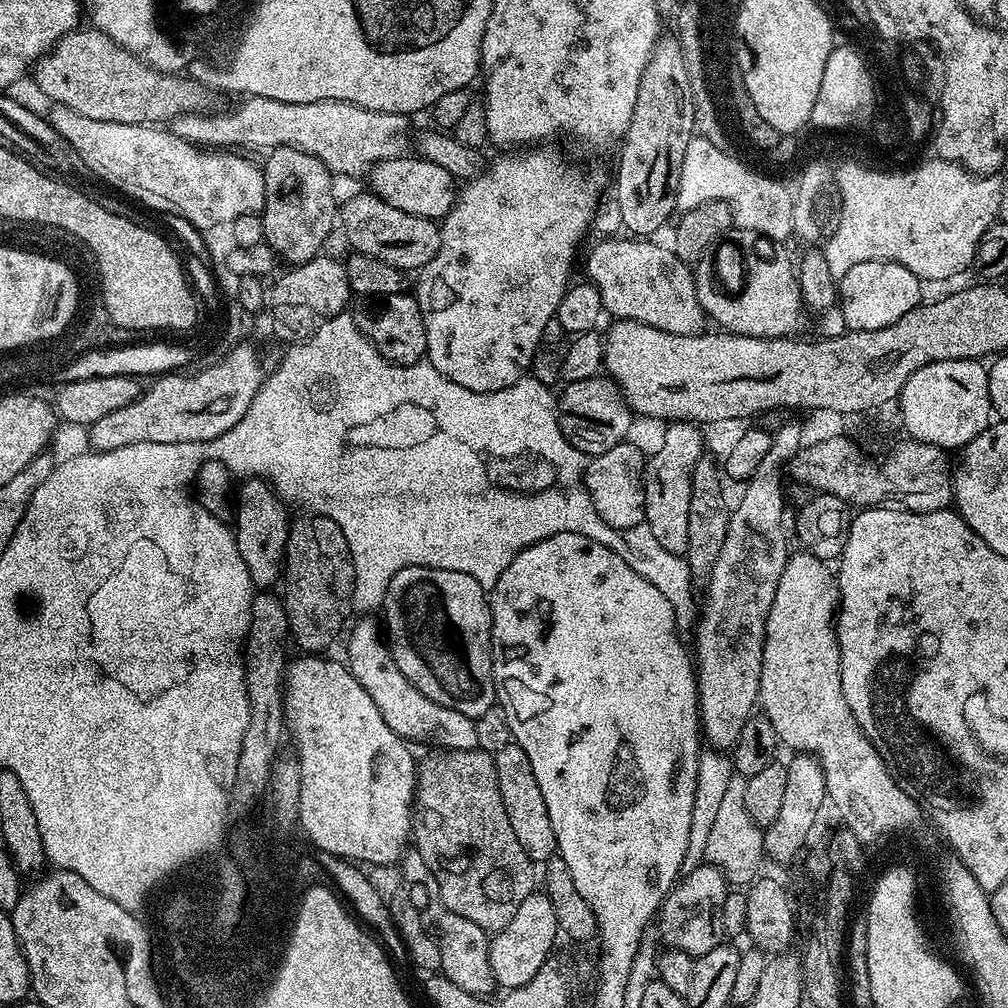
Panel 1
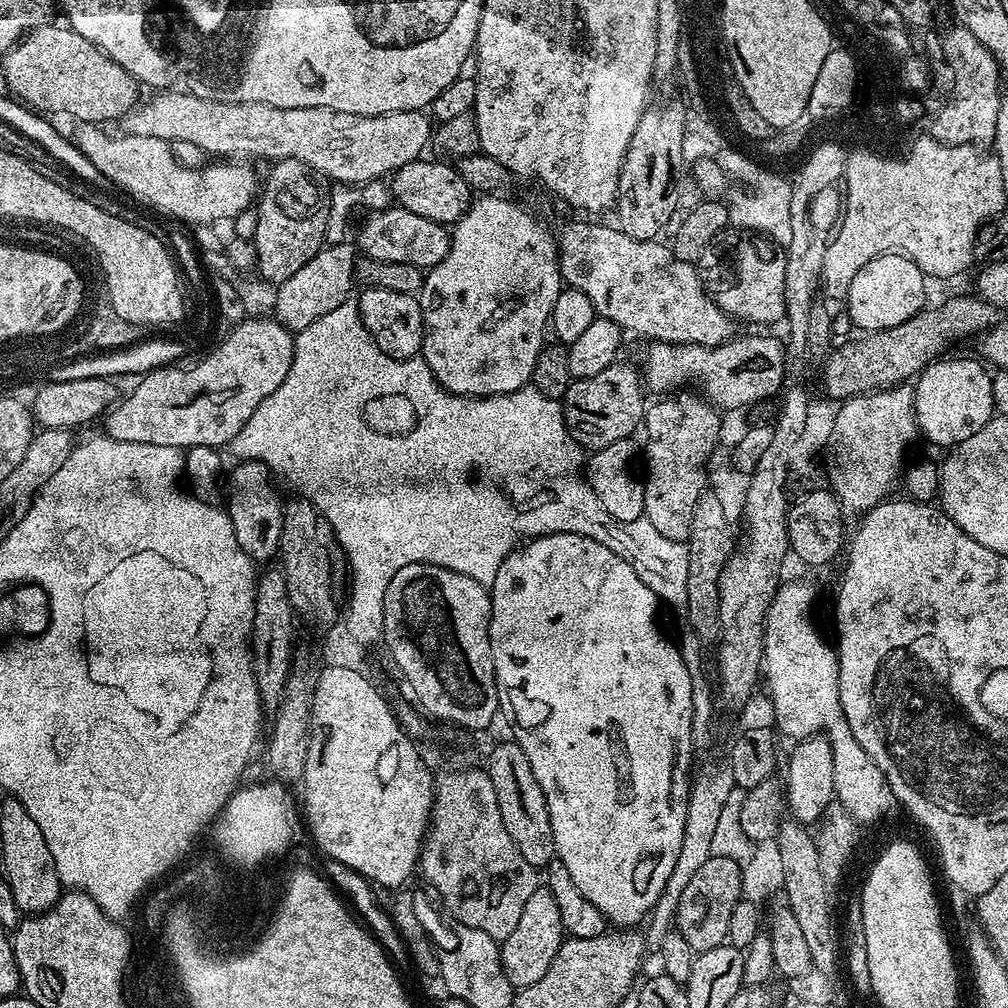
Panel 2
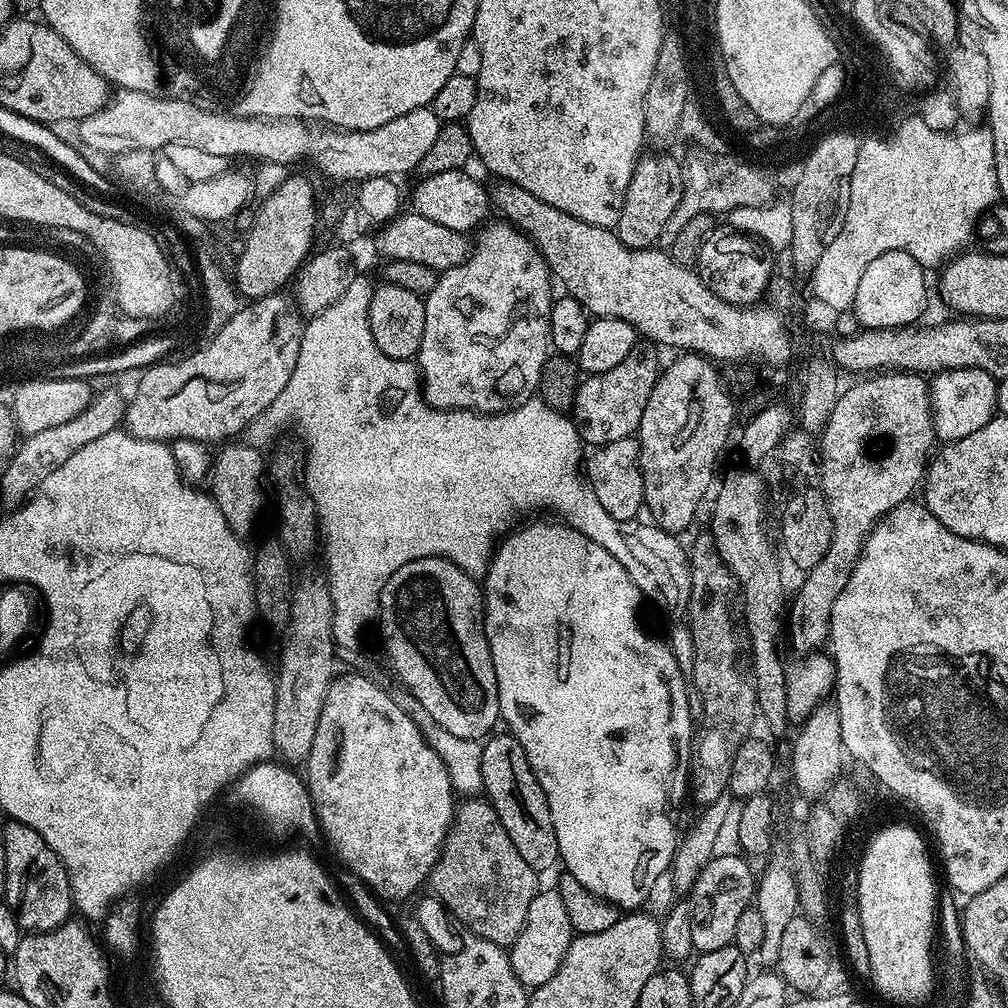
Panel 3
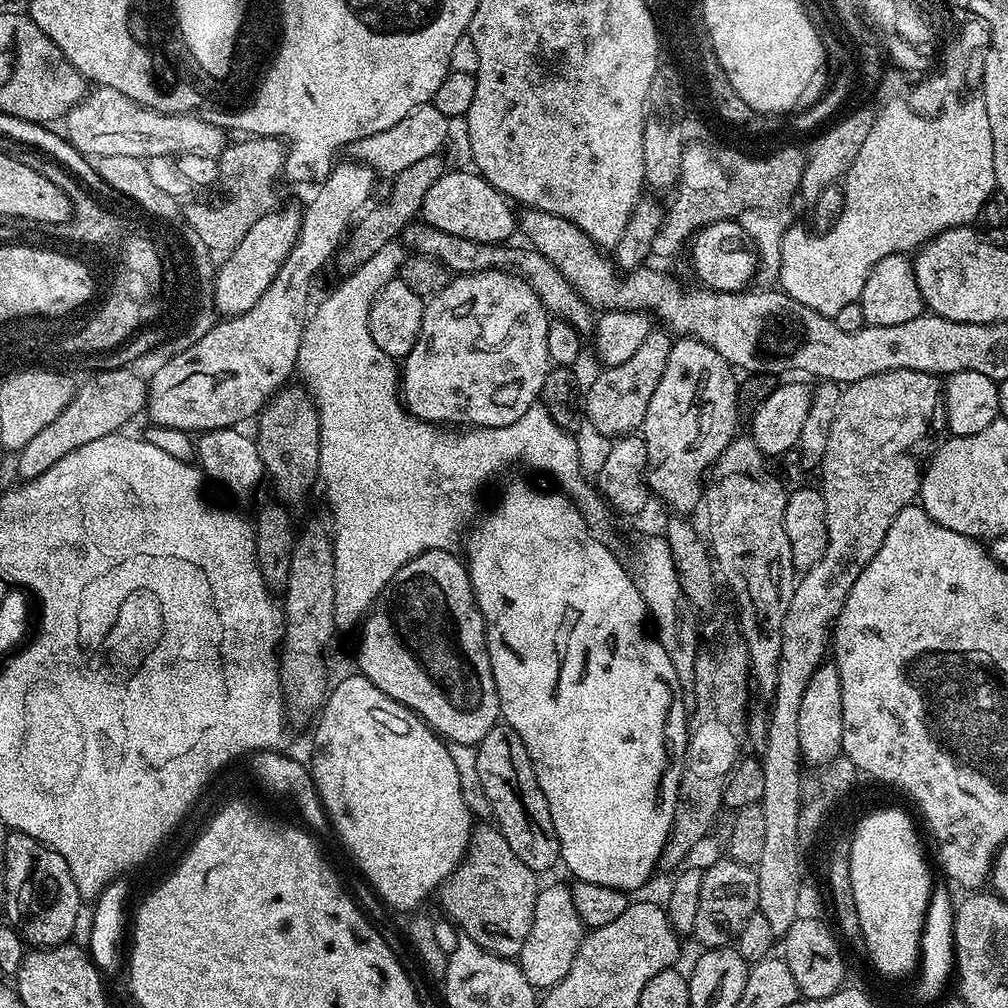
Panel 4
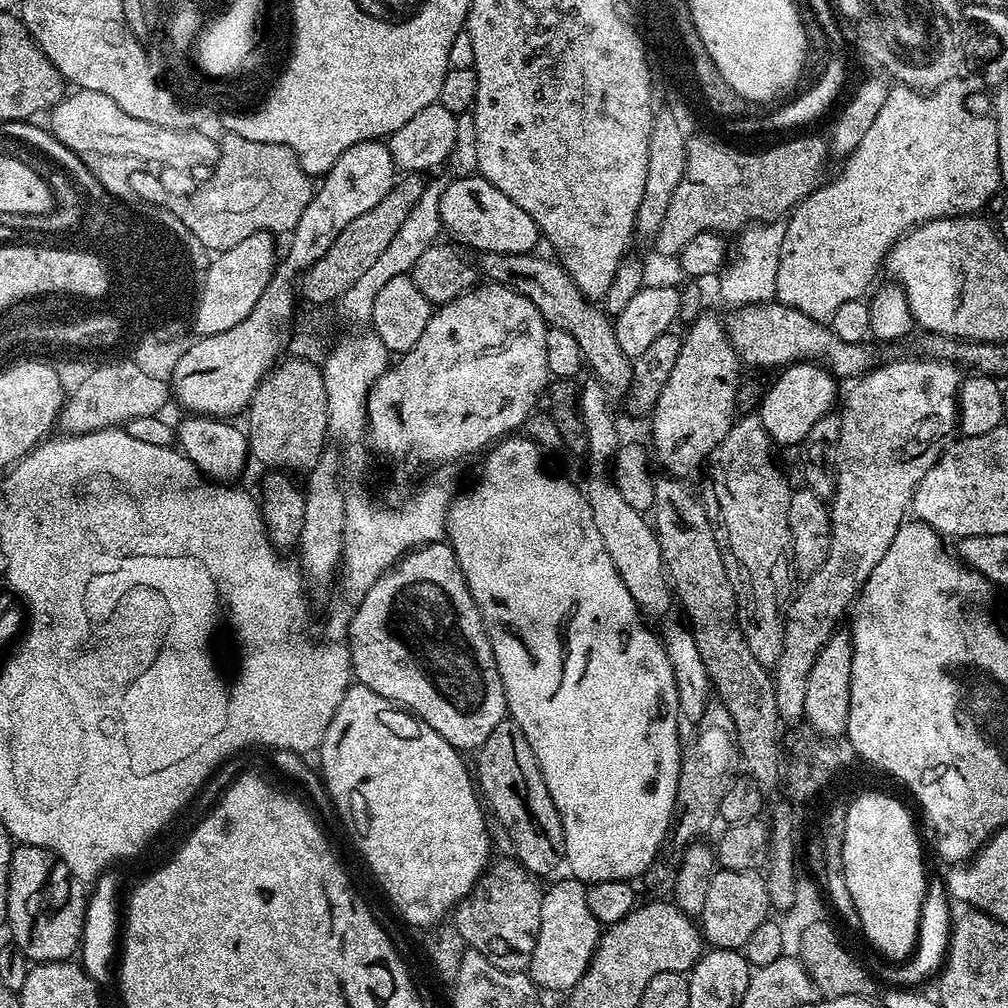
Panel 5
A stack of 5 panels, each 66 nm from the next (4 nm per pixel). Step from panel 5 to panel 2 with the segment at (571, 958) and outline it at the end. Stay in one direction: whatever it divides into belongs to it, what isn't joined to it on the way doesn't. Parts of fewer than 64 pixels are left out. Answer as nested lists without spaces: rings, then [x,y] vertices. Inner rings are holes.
[[[537,886],[522,910],[518,926],[514,926],[514,934],[507,936],[500,944],[500,961],[513,989],[534,986],[534,982],[538,982],[538,978],[550,970],[550,962],[554,962],[554,954],[558,954],[560,943],[565,939],[562,914],[558,914],[558,902],[554,902],[554,894],[550,894],[547,886]]]

